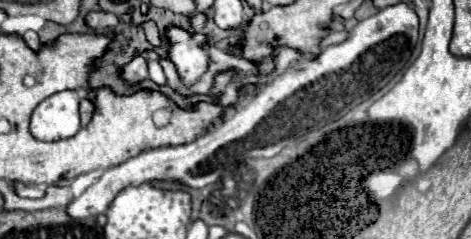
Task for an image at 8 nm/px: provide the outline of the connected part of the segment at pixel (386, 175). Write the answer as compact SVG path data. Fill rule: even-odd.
M394 166L372 172L370 176L366 176L362 180L362 188L374 198L374 200L380 200L380 198L390 198L402 184L404 180L396 174L396 170L392 170Z

